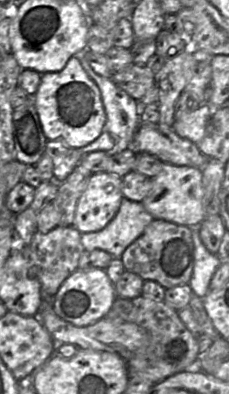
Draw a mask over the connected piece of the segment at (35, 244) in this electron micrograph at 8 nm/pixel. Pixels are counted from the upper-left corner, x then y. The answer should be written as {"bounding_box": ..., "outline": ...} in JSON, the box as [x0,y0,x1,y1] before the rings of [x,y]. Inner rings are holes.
{"bounding_box":[24,226,85,301],"outline":[[[57,226],[47,233],[35,232],[29,245],[24,249],[37,279],[41,284],[43,301],[53,298],[62,283],[78,269],[78,263],[85,249],[81,243],[81,232],[74,226]]]}

